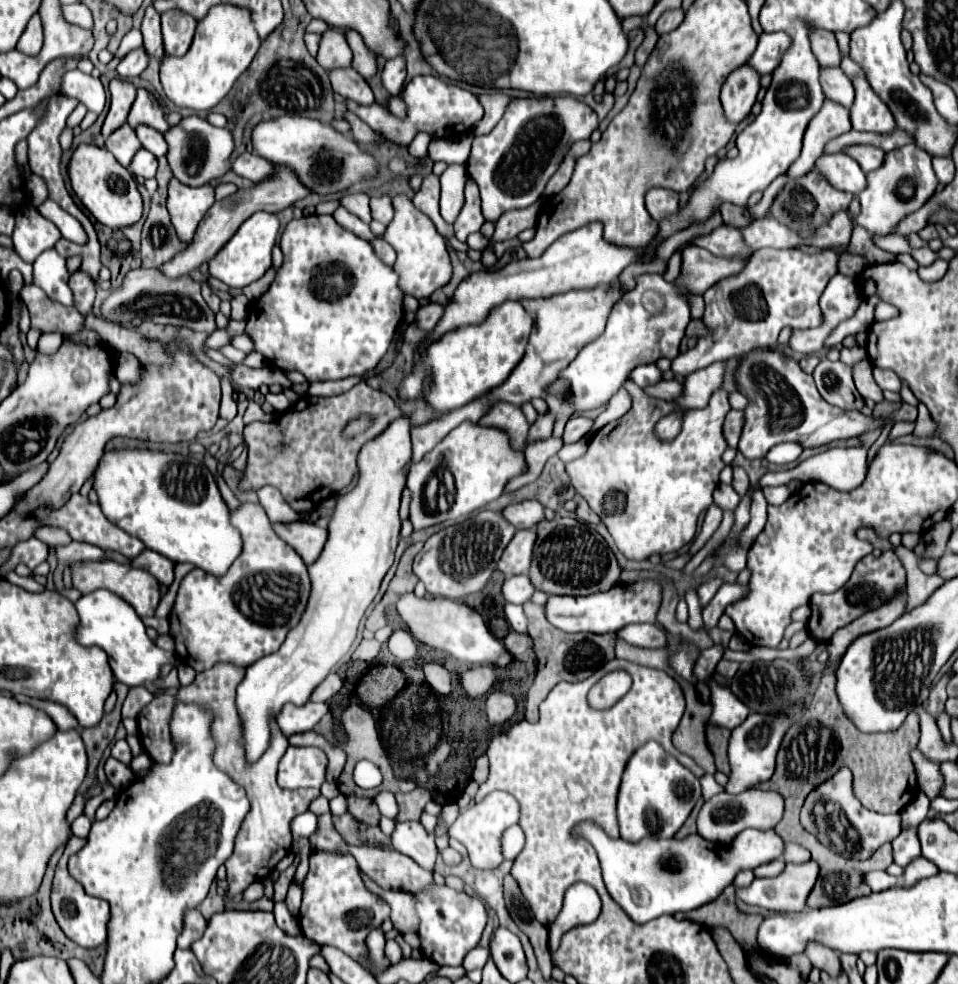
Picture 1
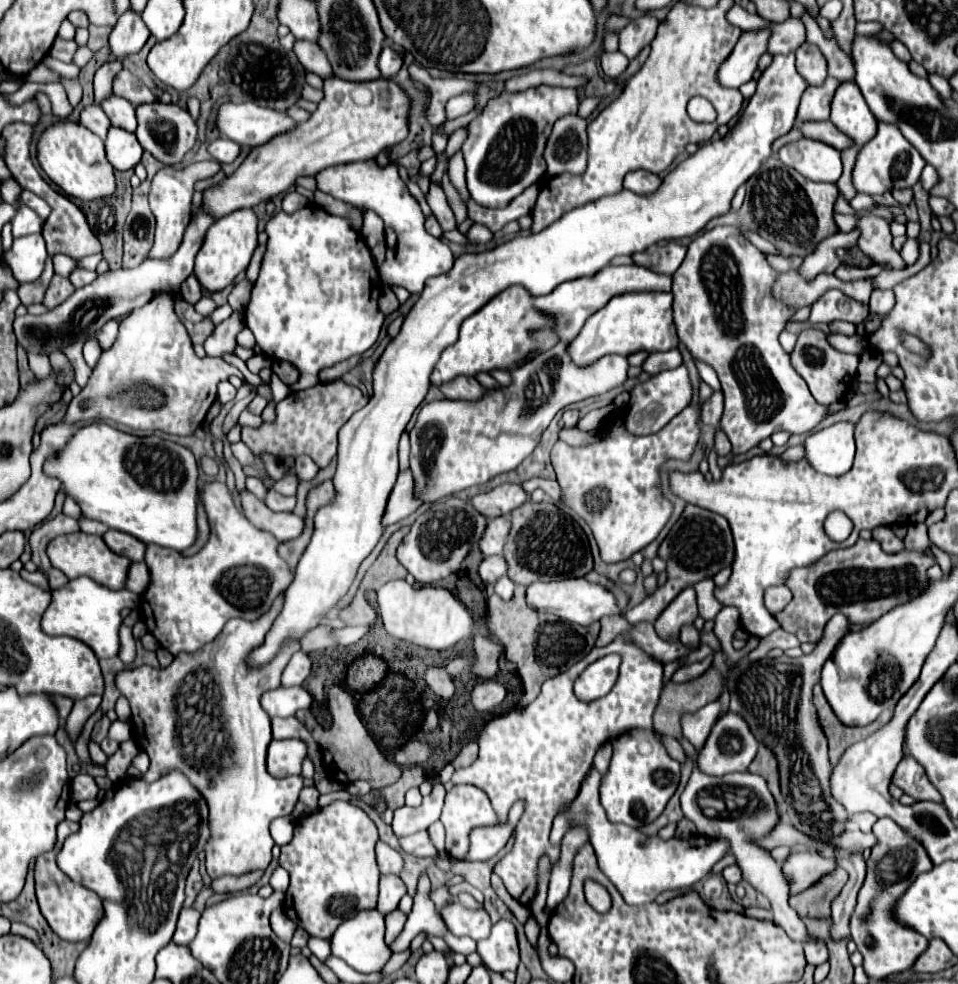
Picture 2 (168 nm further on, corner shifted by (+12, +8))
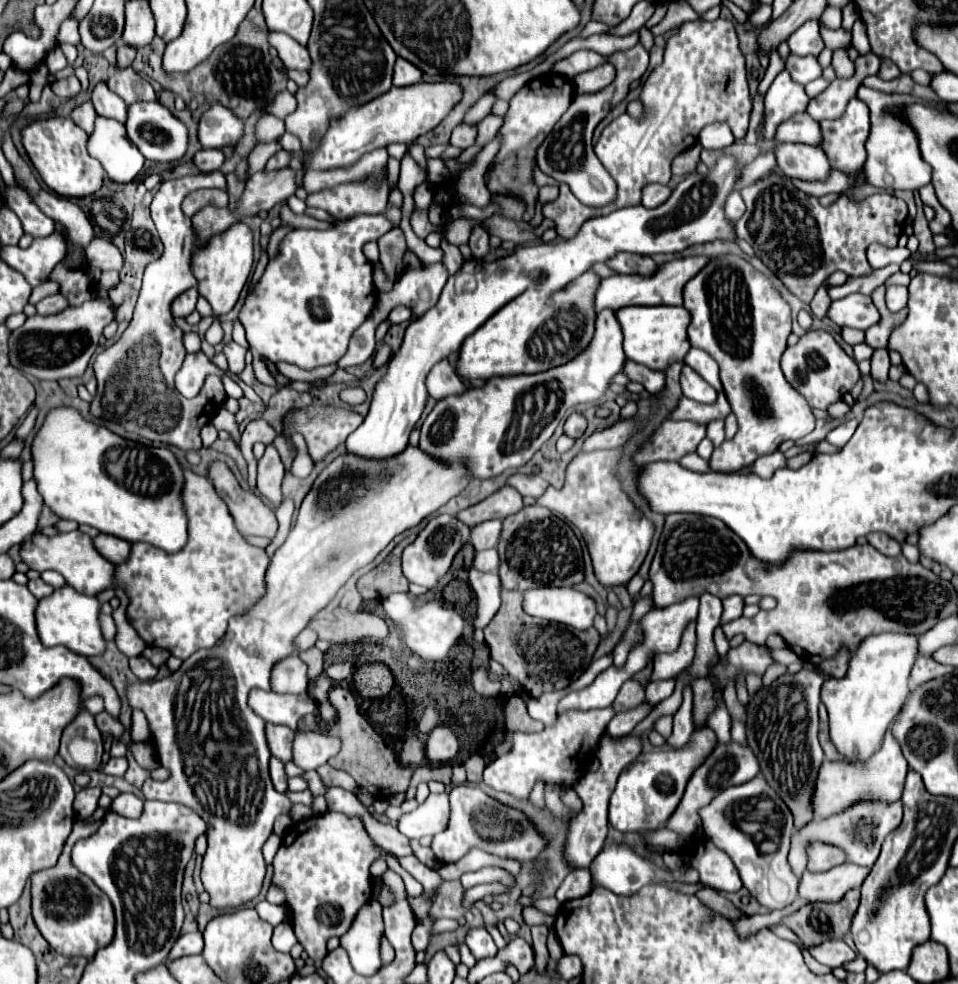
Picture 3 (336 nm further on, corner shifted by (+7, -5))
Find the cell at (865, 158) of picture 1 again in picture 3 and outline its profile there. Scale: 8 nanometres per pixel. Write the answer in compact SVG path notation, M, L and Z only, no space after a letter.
M807 112L797 114L797 118L791 118L791 122L783 122L783 126L779 126L779 134L775 136L775 142L777 144L793 142L793 144L821 146L823 144L821 126Z

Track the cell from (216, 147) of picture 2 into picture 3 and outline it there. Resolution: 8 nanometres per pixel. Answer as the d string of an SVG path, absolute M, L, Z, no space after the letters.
M201 150L195 154L193 162L203 172L215 172L225 164L225 152L223 150Z

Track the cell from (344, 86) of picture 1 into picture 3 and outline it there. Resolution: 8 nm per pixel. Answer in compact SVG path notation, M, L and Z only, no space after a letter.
M269 32L269 38L271 46L279 50L279 58L283 60L287 70L303 70L303 72L311 70L311 56L307 48L299 46L299 42L289 38L287 34Z

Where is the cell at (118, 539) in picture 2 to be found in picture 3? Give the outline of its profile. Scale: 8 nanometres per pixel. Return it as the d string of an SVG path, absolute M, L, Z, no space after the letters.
M99 534L93 542L95 542L95 548L99 550L99 554L103 554L103 558L107 558L113 564L127 562L127 558L131 554L131 544L123 542L121 538L115 538L115 536Z

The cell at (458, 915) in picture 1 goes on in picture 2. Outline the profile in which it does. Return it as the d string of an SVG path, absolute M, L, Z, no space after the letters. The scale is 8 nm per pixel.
M458 901L450 903L448 907L442 909L442 919L446 921L448 929L462 937L472 937L474 941L482 941L490 935L490 917L486 911L470 911L470 909L464 909Z

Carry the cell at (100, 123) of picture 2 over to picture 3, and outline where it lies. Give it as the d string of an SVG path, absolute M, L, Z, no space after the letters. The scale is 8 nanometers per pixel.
M85 102L85 104L77 106L77 108L73 110L73 114L71 114L71 120L73 120L79 128L83 128L87 134L93 134L93 130L95 130L95 120L97 120L97 114L95 114L93 104L91 104L91 102Z

